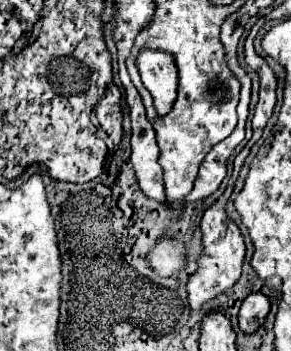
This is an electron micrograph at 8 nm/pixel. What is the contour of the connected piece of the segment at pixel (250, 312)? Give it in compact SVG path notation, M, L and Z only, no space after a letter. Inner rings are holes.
M252 293L244 299L240 313L238 313L238 323L244 333L254 333L258 327L262 327L266 315L270 311L270 301L262 293Z

